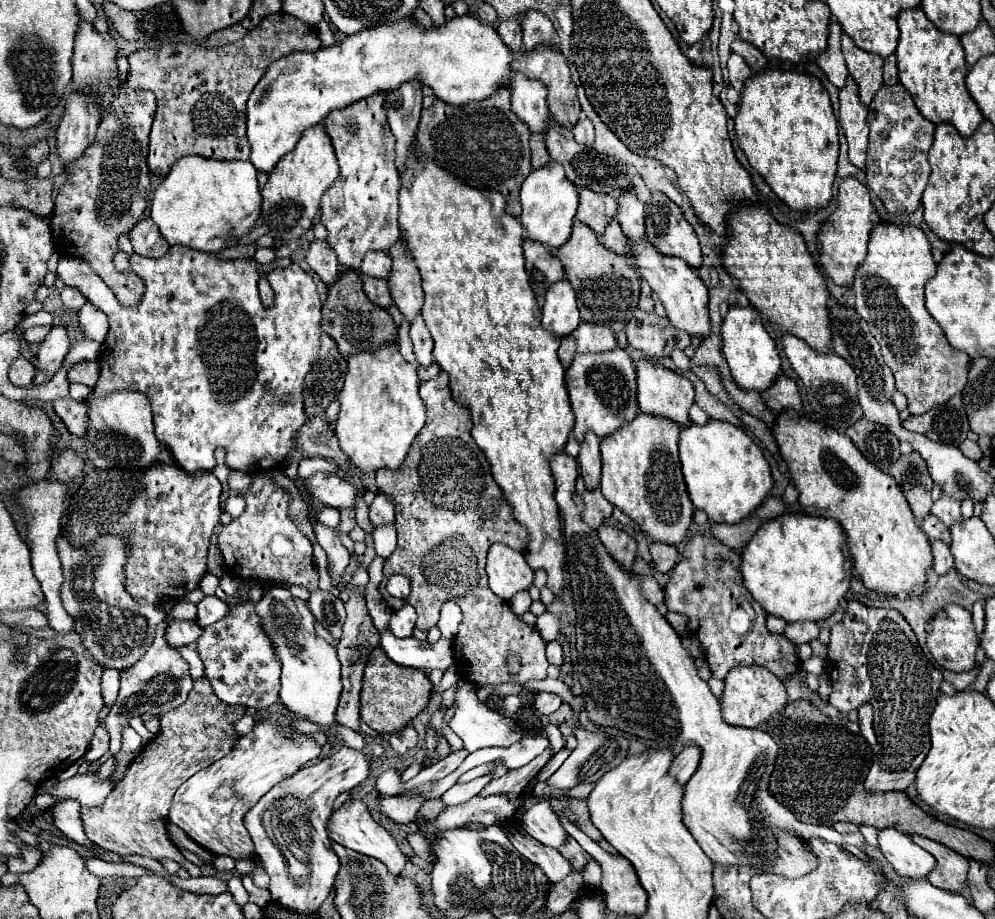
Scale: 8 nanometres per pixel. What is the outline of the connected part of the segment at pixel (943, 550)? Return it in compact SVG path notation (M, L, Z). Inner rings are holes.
M933 540L931 542L933 546L933 558L935 558L935 564L933 564L933 570L943 576L947 574L951 568L953 568L953 556L951 556L951 550L945 542L939 542L939 540Z

